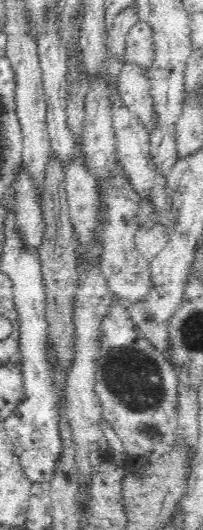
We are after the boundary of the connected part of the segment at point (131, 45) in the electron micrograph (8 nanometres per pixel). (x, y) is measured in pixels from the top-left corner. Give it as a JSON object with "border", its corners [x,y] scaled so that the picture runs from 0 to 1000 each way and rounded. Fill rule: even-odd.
{"border":[[[680,40],[621,66],[611,121],[695,125],[734,132],[764,109],[754,53],[709,40]]]}

